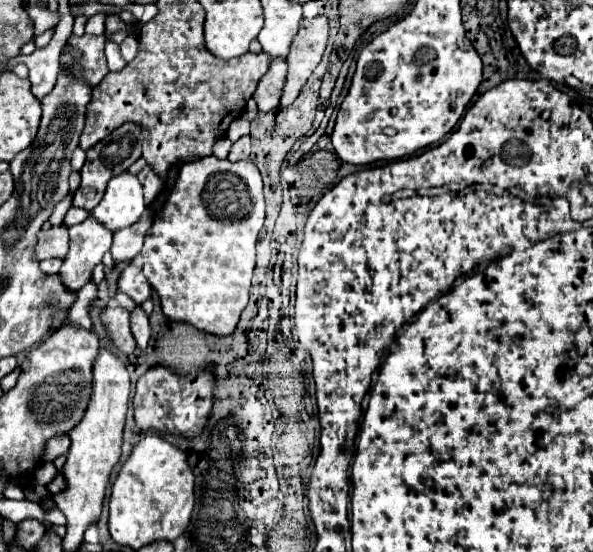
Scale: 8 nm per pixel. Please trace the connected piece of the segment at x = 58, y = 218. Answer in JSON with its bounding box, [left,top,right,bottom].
[49,191,73,226]

